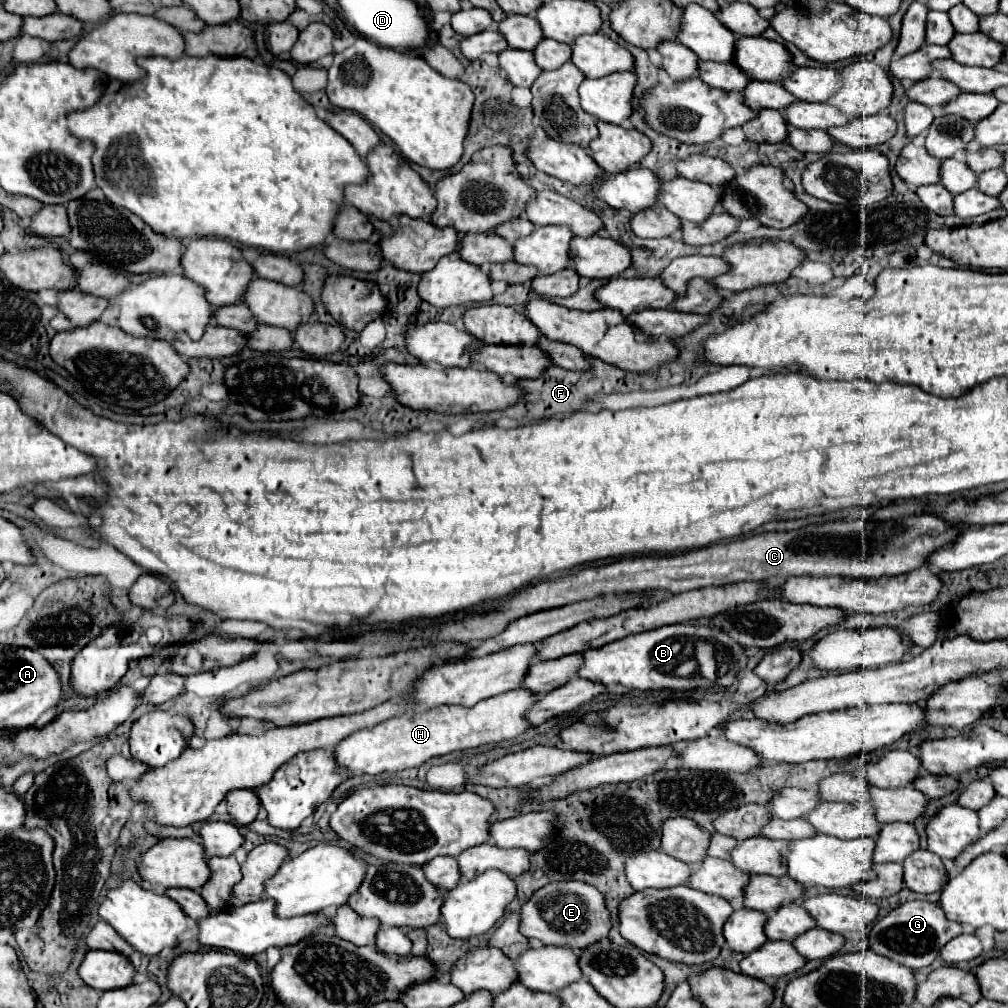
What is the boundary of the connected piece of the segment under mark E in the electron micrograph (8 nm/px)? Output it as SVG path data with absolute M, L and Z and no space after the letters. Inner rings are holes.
M553 882L537 890L521 908L519 932L541 944L581 948L597 938L607 938L609 912L603 904L603 894L585 882Z

